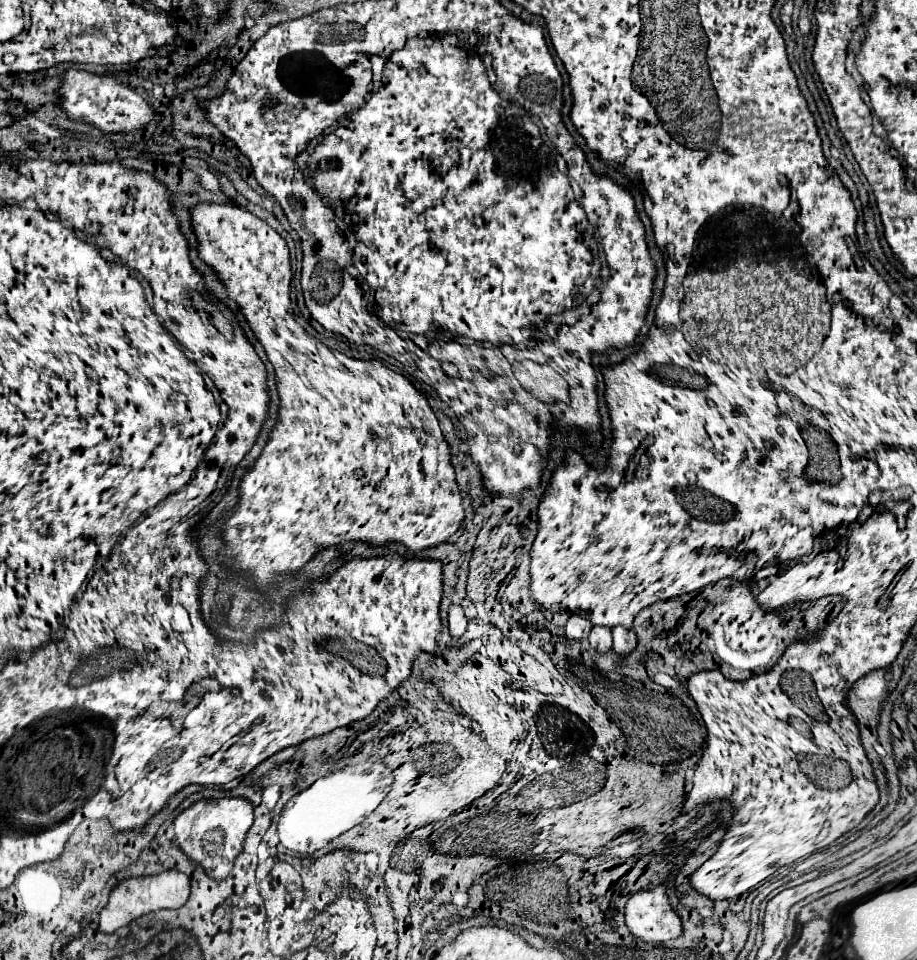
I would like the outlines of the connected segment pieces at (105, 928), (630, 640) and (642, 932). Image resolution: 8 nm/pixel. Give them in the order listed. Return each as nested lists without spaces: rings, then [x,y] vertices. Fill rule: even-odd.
[[[177,870],[161,872],[157,876],[145,876],[145,878],[129,878],[123,880],[109,896],[107,906],[101,910],[101,920],[99,920],[99,932],[103,934],[113,934],[121,926],[127,926],[131,920],[155,912],[155,910],[173,910],[179,908],[187,902],[189,898],[189,878]]]
[[[613,628],[611,630],[613,638],[613,649],[619,656],[629,656],[635,650],[637,638],[633,630],[627,628]]]
[[[659,884],[649,890],[633,892],[625,904],[625,926],[643,942],[665,942],[683,934],[681,918],[671,908],[667,886]]]

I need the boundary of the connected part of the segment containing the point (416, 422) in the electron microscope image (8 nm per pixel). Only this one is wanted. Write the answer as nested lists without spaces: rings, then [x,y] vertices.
[[[199,202],[195,206],[189,208],[191,214],[191,230],[199,242],[197,246],[197,254],[199,258],[213,268],[213,272],[217,274],[219,282],[227,288],[227,294],[233,302],[237,302],[239,312],[243,314],[245,322],[249,324],[249,328],[253,330],[253,334],[257,336],[257,340],[263,344],[265,354],[269,358],[269,362],[275,368],[275,380],[277,380],[277,392],[279,392],[279,418],[277,424],[273,426],[273,430],[269,432],[269,440],[261,452],[261,456],[247,468],[247,474],[241,478],[239,484],[239,504],[237,508],[233,508],[231,512],[223,514],[219,518],[221,524],[221,540],[223,540],[223,548],[219,550],[219,562],[225,568],[231,568],[231,572],[225,574],[225,578],[231,576],[243,576],[247,578],[257,590],[265,595],[271,595],[273,586],[277,582],[279,574],[285,572],[297,572],[301,570],[317,552],[325,550],[325,548],[333,548],[345,542],[365,542],[367,546],[391,546],[391,544],[403,544],[407,546],[407,550],[411,552],[419,552],[423,548],[431,548],[437,546],[441,542],[447,542],[449,536],[453,536],[465,520],[465,512],[461,506],[461,492],[455,480],[455,470],[451,464],[451,448],[449,442],[445,440],[441,428],[439,428],[439,420],[433,412],[433,408],[429,406],[429,400],[423,392],[419,392],[403,374],[393,372],[391,368],[383,366],[379,360],[361,360],[361,358],[349,358],[339,350],[333,350],[329,346],[325,346],[323,342],[319,342],[317,338],[309,336],[295,320],[295,316],[291,314],[291,264],[289,264],[289,248],[287,242],[281,238],[281,234],[277,230],[273,230],[265,220],[257,218],[255,214],[251,214],[247,208],[241,206],[233,206],[233,204],[209,204],[209,202]]]

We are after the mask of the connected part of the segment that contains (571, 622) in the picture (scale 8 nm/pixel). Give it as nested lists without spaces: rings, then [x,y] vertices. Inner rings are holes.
[[[571,616],[569,620],[567,620],[567,624],[565,624],[565,634],[567,634],[567,638],[569,640],[583,640],[583,638],[587,638],[589,636],[589,630],[591,630],[591,622],[589,620],[585,620],[583,616]]]

